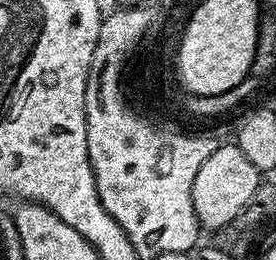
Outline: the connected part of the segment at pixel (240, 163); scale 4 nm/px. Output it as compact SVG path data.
M230 141L215 146L214 152L200 165L196 181L192 181L192 205L203 228L215 229L235 222L238 214L256 199L260 190L260 172L244 153L240 153L237 142Z

